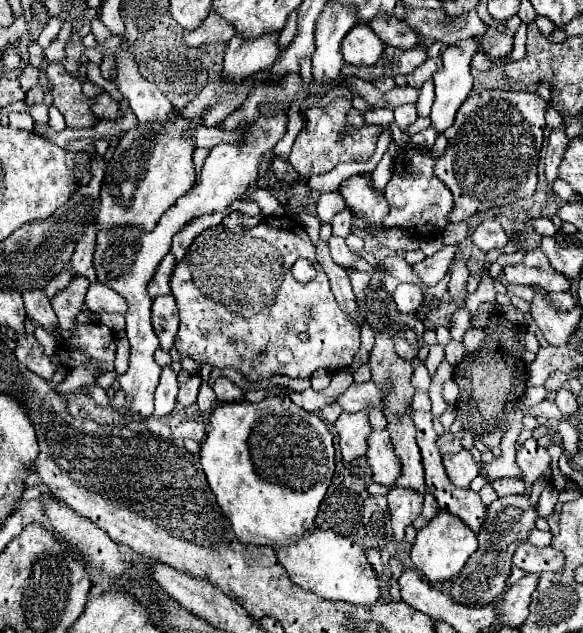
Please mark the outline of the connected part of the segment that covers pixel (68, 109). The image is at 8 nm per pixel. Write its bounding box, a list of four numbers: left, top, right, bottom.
[46,62,98,128]

